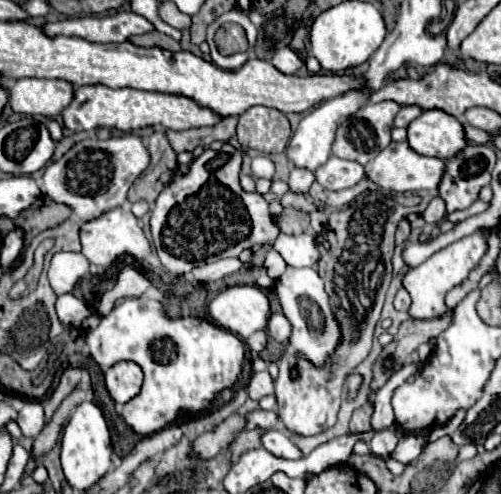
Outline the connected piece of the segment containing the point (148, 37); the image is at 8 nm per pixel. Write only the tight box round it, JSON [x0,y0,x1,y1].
[131,32,179,50]

